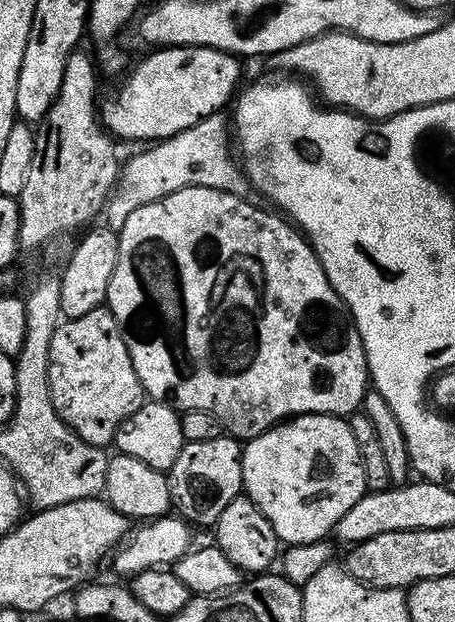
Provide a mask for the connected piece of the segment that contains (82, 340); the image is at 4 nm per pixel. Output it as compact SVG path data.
M107 305L86 312L86 316L69 318L61 321L50 339L50 364L48 365L48 383L50 384L50 400L54 404L54 412L76 433L86 444L107 447L115 439L118 428L146 400L146 395L138 376L134 372L134 364L130 360L130 352L126 352L126 344L122 340L122 332L118 328L118 320L109 312Z

